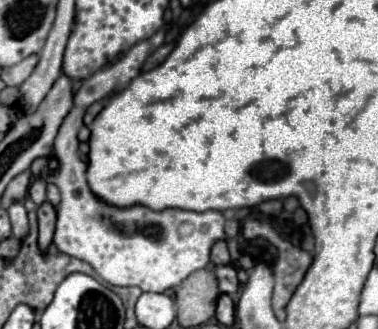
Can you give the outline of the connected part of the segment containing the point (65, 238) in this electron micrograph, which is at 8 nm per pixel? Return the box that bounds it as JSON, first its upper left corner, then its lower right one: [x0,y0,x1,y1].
[50,23,240,293]

